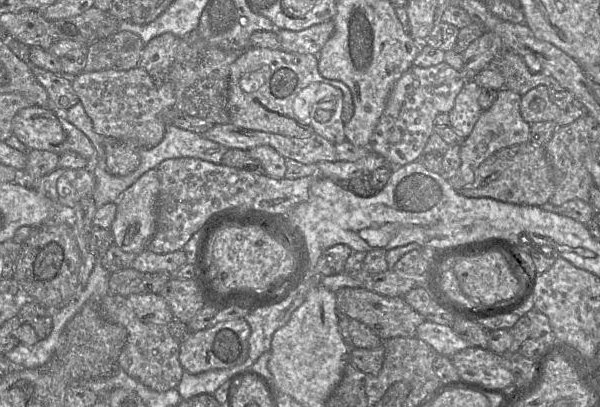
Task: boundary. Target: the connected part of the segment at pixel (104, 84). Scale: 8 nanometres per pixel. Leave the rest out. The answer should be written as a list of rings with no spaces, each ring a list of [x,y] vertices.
[[[139,66],[126,71],[83,71],[70,78],[96,133],[146,149],[155,147],[162,141],[166,129],[163,110],[173,108],[176,104],[173,85],[169,80],[161,87],[156,87],[152,76]]]

